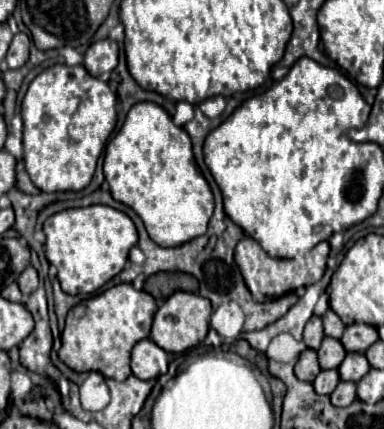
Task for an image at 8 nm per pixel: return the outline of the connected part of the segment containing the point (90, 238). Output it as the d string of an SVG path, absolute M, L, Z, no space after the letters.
M104 204L56 212L44 222L43 231L46 258L58 268L58 280L66 294L92 294L102 288L124 268L128 250L138 242L134 222L124 212Z

